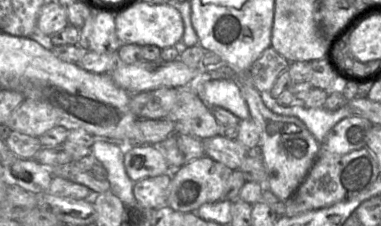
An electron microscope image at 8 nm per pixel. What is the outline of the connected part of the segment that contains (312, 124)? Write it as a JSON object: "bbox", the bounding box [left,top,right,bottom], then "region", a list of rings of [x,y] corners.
{"bbox":[262,94,352,144],"region":[[[262,94],[263,102],[266,101],[267,108],[277,115],[296,117],[301,120],[314,138],[322,144],[329,131],[342,119],[352,116],[347,105],[336,111],[327,111],[324,108],[306,108],[304,106],[280,106],[272,100],[269,94]]]}

